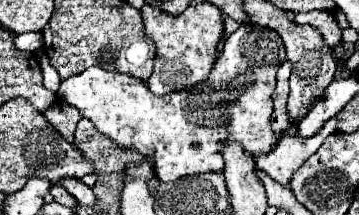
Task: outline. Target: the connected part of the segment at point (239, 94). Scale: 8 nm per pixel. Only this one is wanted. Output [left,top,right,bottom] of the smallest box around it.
[56,25,286,183]

